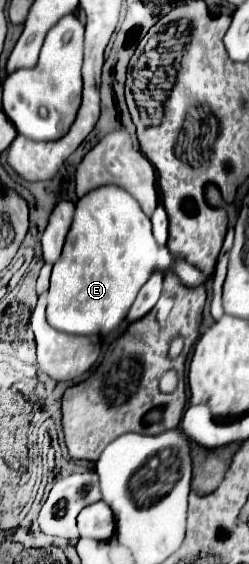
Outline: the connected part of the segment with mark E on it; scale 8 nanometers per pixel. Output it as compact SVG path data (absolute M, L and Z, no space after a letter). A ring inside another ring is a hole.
M113 184L99 186L79 198L75 206L63 254L55 262L51 274L47 322L55 330L67 334L109 334L123 322L139 288L147 282L153 270L163 274L167 270L175 270L187 288L197 288L211 278L199 268L171 258L167 248L157 246L151 234L151 220L127 190ZM133 270L137 272L131 274Z

